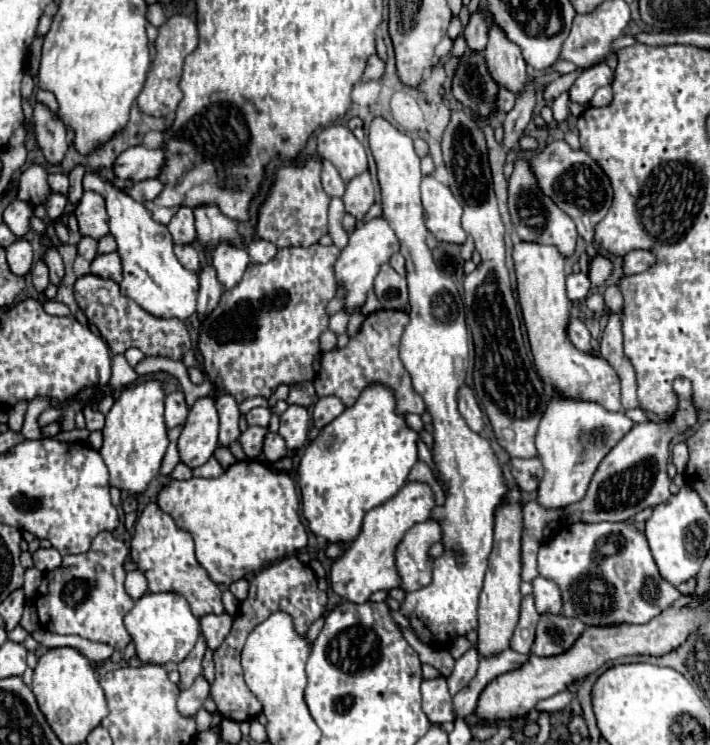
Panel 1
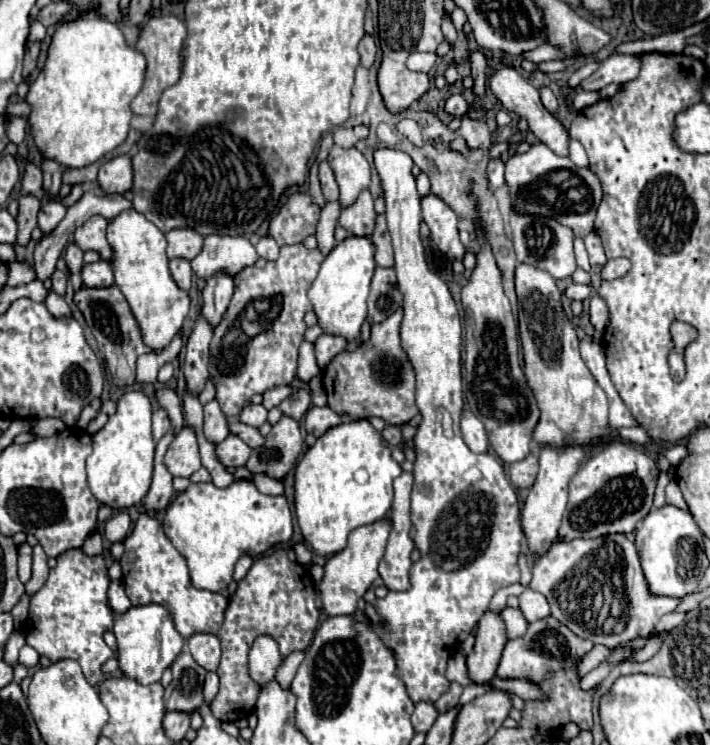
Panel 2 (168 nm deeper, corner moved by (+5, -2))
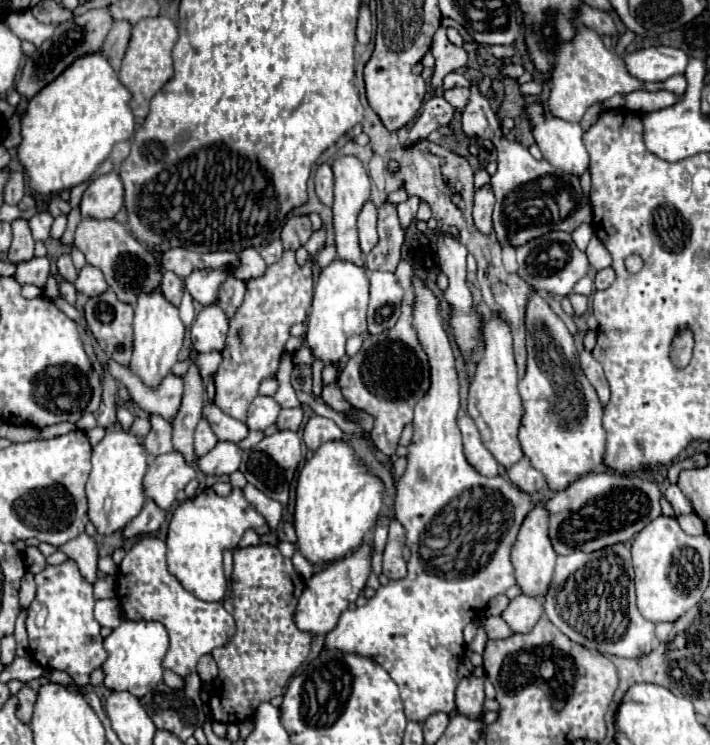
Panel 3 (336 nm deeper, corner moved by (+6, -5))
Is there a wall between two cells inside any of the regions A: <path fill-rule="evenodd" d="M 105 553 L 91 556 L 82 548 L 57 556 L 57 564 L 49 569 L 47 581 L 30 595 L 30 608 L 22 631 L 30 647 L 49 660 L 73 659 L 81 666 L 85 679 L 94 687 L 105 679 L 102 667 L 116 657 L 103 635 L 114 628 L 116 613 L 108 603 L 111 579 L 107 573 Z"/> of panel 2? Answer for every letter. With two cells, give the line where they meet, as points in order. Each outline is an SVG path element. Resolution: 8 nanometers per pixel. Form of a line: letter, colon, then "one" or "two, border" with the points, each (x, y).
A: one

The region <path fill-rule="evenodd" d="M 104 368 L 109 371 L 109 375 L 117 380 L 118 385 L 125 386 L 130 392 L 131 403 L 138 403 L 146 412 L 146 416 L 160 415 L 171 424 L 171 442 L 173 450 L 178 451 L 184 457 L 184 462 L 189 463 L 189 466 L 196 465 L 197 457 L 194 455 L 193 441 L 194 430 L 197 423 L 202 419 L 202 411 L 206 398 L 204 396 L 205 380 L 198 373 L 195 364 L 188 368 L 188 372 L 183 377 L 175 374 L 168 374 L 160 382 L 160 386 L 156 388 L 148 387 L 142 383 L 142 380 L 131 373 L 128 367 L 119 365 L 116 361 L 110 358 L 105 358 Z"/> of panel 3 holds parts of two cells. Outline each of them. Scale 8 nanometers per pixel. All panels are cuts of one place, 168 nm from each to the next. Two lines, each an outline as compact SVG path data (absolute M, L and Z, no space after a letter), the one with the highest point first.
M105 358L104 368L117 380L118 385L125 386L130 392L131 403L138 403L146 416L160 415L171 423L177 415L184 392L183 377L168 374L156 388L148 387L142 380L131 373L128 367L119 365L110 358Z
M195 364L188 368L183 376L184 392L177 415L171 421L171 442L173 450L184 457L189 466L196 465L197 457L194 455L194 430L202 419L202 411L206 398L204 396L205 380L198 373Z

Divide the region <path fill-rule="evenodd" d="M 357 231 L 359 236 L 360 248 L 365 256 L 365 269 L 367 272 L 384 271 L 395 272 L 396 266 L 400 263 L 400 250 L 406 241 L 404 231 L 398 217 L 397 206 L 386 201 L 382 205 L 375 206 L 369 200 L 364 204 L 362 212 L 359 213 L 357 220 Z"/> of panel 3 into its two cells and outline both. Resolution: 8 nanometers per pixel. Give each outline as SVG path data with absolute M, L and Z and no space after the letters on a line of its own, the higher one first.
M371 200L364 204L362 212L359 213L357 231L360 248L362 248L364 256L368 255L379 241L377 232L377 206Z
M389 201L377 206L377 232L379 241L370 253L365 255L365 269L368 273L395 272L406 237L398 217L397 206Z

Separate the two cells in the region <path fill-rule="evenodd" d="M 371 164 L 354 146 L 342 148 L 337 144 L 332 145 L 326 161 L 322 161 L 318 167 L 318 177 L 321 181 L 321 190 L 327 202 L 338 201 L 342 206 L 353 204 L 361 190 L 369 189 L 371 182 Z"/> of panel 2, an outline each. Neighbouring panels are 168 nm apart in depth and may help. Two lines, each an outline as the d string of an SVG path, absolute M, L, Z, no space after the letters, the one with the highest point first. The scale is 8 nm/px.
M332 145L326 161L332 168L339 187L339 200L342 206L353 204L361 190L369 189L371 164L354 146L342 148Z
M322 161L318 167L318 177L321 181L321 190L327 202L338 201L340 192L333 170L327 161Z

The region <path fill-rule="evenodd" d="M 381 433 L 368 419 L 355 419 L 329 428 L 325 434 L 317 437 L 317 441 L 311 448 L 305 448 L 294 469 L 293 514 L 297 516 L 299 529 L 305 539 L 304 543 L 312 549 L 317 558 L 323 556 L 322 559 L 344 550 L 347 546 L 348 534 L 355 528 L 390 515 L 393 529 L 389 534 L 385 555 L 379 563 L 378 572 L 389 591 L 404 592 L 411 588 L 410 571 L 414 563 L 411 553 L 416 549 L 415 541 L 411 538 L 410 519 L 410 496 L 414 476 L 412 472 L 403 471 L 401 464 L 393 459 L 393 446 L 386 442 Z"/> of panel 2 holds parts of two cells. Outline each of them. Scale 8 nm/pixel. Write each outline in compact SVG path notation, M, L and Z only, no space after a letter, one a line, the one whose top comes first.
M366 418L341 423L317 437L315 444L311 448L305 448L298 459L294 469L293 514L297 516L304 543L317 558L323 556L322 559L325 559L341 552L347 546L348 534L355 528L371 524L390 512L394 498L393 480L404 471L401 464L393 459L393 446L386 442L381 433Z
M404 471L397 476L397 479L393 480L393 490L394 498L390 507L390 515L393 529L391 534L389 534L385 555L381 559L378 566L378 572L380 578L383 579L384 586L389 589L389 591L404 592L410 590L410 571L412 562L411 553L416 549L415 541L411 538L412 523L410 519L410 496L413 487L414 476L412 472Z

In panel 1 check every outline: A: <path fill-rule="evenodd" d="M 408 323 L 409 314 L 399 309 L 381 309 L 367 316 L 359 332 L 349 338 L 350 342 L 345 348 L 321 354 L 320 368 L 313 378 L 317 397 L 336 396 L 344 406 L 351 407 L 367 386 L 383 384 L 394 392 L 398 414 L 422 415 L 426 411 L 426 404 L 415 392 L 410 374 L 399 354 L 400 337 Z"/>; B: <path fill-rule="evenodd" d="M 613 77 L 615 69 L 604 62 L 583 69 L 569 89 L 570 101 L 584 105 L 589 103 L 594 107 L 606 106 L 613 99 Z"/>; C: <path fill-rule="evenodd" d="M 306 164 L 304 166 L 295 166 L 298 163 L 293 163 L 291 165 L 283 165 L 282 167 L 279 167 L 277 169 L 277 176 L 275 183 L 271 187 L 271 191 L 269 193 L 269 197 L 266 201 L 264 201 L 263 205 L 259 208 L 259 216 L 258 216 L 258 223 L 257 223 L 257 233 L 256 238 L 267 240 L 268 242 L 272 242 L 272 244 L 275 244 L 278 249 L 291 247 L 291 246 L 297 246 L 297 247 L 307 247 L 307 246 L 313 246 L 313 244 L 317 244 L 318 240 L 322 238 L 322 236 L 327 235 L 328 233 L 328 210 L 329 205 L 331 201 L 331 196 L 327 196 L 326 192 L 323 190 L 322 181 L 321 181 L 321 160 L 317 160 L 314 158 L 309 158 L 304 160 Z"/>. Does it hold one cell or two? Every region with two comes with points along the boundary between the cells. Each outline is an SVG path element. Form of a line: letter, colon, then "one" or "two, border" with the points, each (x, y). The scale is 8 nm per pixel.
A: one
B: two, border (611, 86), (609, 84), (601, 86), (593, 94), (589, 103)
C: one

